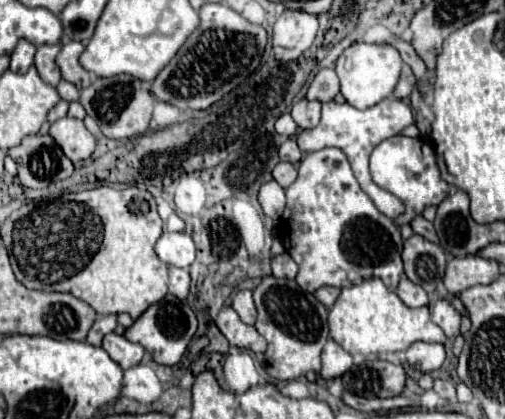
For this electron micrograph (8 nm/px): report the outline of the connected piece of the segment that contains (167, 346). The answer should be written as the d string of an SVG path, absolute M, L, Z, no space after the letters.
M167 294L161 302L149 306L135 320L135 324L131 328L127 328L125 338L131 340L131 342L141 344L153 356L153 360L157 364L175 366L183 358L191 338L195 336L195 330L197 330L197 318L195 318L195 312L191 310L191 306L185 300L179 300L171 294Z

